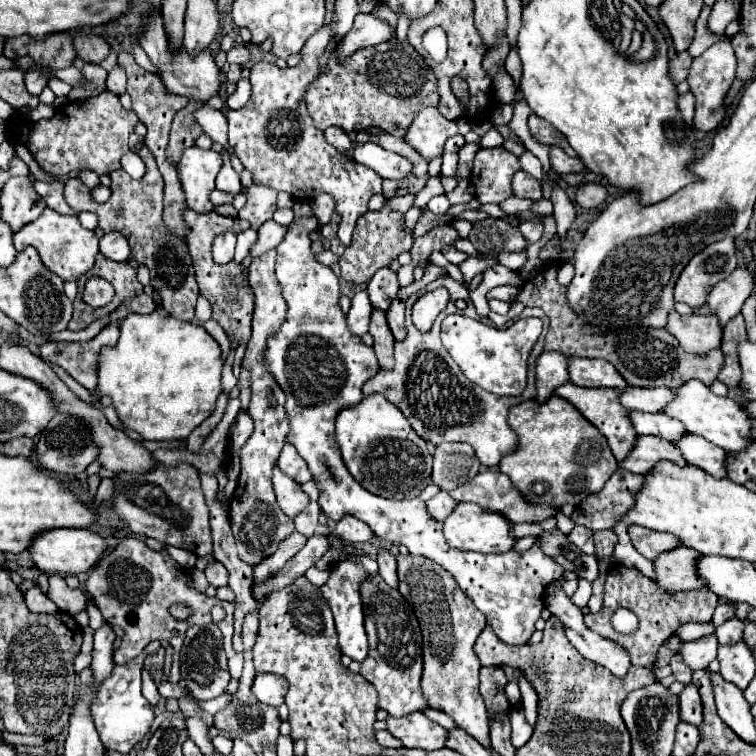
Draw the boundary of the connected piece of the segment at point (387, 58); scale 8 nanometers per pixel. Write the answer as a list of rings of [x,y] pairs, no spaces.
[[[408,42],[394,44],[394,48],[386,48],[384,52],[374,46],[362,48],[354,52],[350,60],[344,60],[342,64],[332,64],[330,68],[322,70],[314,80],[314,84],[310,84],[310,88],[306,90],[306,106],[310,118],[314,120],[314,126],[322,132],[330,126],[336,126],[348,134],[364,130],[374,124],[394,136],[404,136],[406,128],[414,122],[414,112],[420,112],[426,106],[438,106],[438,100],[440,96],[434,72],[430,72],[430,66]]]

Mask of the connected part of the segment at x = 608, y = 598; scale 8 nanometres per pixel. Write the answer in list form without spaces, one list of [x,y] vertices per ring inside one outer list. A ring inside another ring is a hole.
[[[614,564],[608,572],[606,578],[606,592],[604,592],[604,606],[600,612],[596,614],[586,614],[584,616],[584,624],[610,640],[616,640],[618,644],[622,644],[632,658],[634,666],[642,666],[642,668],[654,668],[656,662],[656,652],[658,648],[676,632],[678,626],[686,624],[686,622],[710,622],[714,608],[718,606],[718,598],[708,590],[690,590],[690,592],[680,592],[676,596],[668,596],[666,592],[662,592],[662,588],[658,588],[658,584],[654,584],[654,580],[646,578],[642,572],[634,570],[634,568],[626,568],[622,564]],[[618,608],[628,608],[638,616],[638,628],[630,634],[618,634],[612,624],[610,618]]]

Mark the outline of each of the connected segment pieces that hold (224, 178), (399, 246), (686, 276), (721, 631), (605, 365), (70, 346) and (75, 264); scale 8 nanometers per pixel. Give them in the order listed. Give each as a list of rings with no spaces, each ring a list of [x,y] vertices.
[[[224,152],[222,154],[222,160],[224,160],[224,168],[222,172],[218,174],[216,178],[216,188],[226,192],[226,194],[238,194],[242,190],[242,184],[240,184],[240,176],[236,174],[236,170],[230,166],[230,158],[228,154]]]
[[[388,202],[378,212],[366,212],[358,218],[352,242],[340,256],[338,264],[342,270],[342,278],[352,284],[366,284],[378,268],[390,266],[390,262],[396,260],[402,252],[408,252],[412,248],[412,242],[412,232],[404,228],[404,214],[392,210]]]
[[[724,238],[706,246],[682,270],[674,288],[676,302],[684,302],[694,310],[702,308],[708,300],[710,288],[728,278],[736,264],[738,258],[734,238]]]
[[[732,618],[726,624],[718,626],[714,632],[718,638],[718,644],[734,644],[734,642],[742,640],[742,628],[744,628],[744,622],[738,618]]]
[[[568,358],[570,382],[586,388],[626,388],[626,380],[608,360],[592,358]]]
[[[108,324],[98,336],[88,342],[46,342],[40,346],[40,358],[64,368],[78,384],[96,390],[98,380],[98,356],[104,346],[118,342],[118,326]]]
[[[46,208],[38,220],[26,224],[22,230],[18,230],[14,234],[14,246],[16,246],[18,252],[22,252],[28,246],[34,246],[38,250],[38,254],[40,254],[42,264],[50,272],[60,276],[64,282],[68,282],[68,280],[76,282],[96,262],[98,236],[94,236],[92,230],[82,228],[82,224],[80,224],[80,220],[76,216],[62,216],[62,214]]]

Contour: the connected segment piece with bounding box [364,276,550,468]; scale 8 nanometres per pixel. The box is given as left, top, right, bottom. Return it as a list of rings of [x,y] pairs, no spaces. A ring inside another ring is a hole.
[[[444,276],[432,284],[426,286],[426,292],[446,286],[452,294],[448,308],[440,314],[440,318],[436,320],[436,324],[432,326],[430,332],[418,332],[416,326],[412,324],[412,304],[420,298],[420,294],[412,294],[406,302],[406,330],[408,336],[402,342],[396,342],[394,346],[394,358],[396,358],[396,366],[392,372],[388,370],[380,370],[372,380],[368,380],[364,384],[364,396],[370,394],[382,394],[388,402],[392,402],[394,406],[400,408],[400,412],[408,418],[410,426],[416,430],[416,434],[430,442],[430,444],[440,444],[440,442],[468,442],[478,460],[490,468],[496,468],[502,460],[502,456],[510,454],[516,450],[518,440],[514,430],[508,424],[508,412],[514,404],[526,402],[530,398],[534,398],[536,392],[536,357],[538,358],[543,352],[545,336],[548,332],[550,320],[540,308],[525,307],[520,317],[538,317],[543,321],[543,331],[538,339],[538,344],[535,344],[529,356],[528,367],[528,386],[524,390],[522,396],[516,398],[504,398],[504,396],[494,396],[482,388],[478,388],[476,384],[472,384],[470,380],[466,380],[466,376],[462,376],[462,370],[458,368],[458,364],[450,358],[450,354],[446,352],[446,348],[440,344],[440,324],[448,314],[460,312],[465,316],[477,319],[486,323],[487,325],[494,325],[488,317],[480,317],[473,304],[468,304],[466,310],[460,311],[454,302],[458,298],[466,298],[466,288],[458,282],[454,282],[450,276]]]

